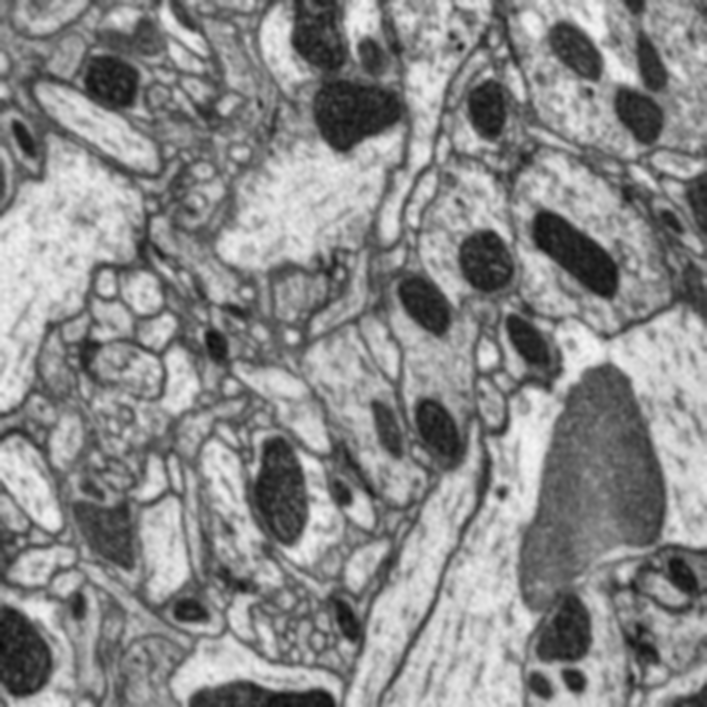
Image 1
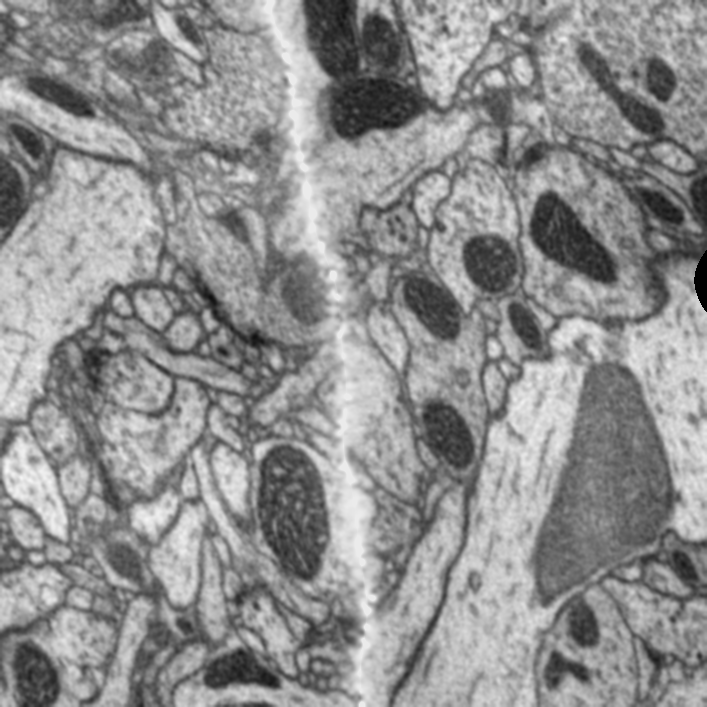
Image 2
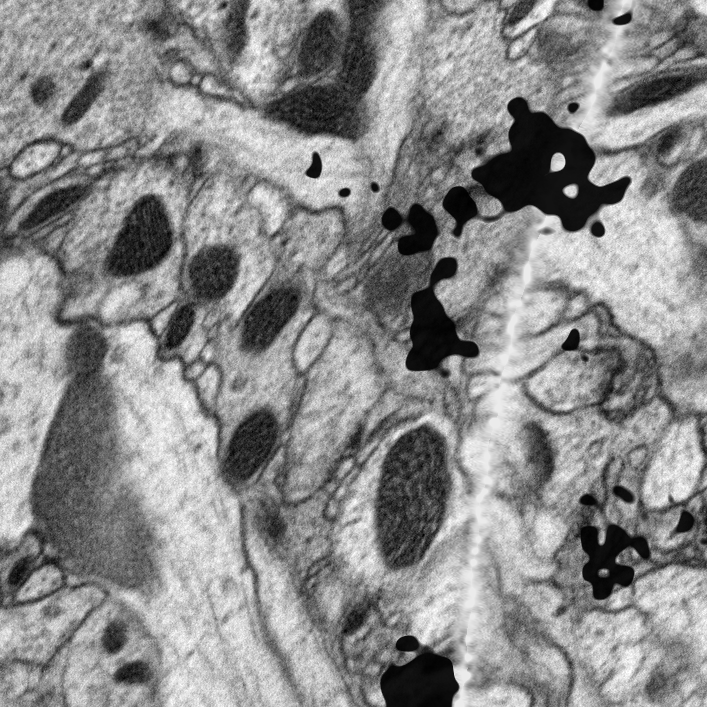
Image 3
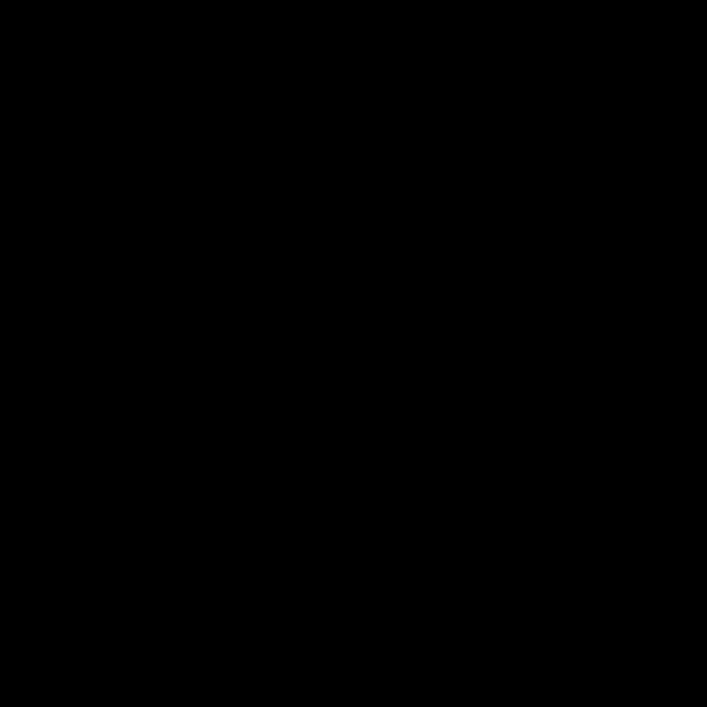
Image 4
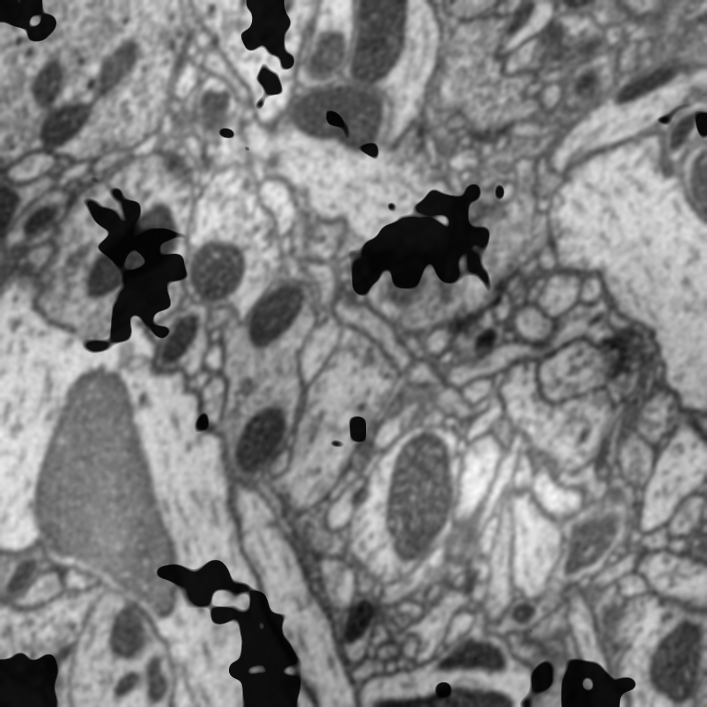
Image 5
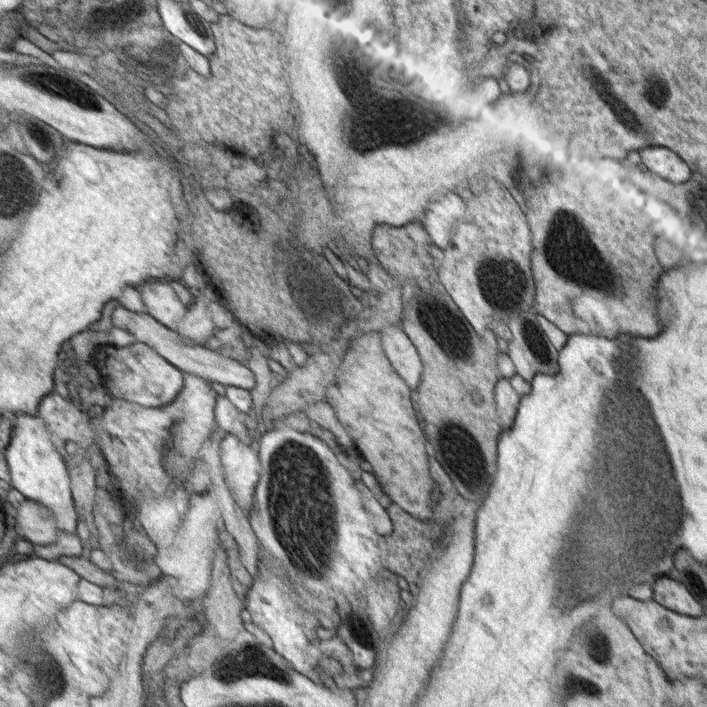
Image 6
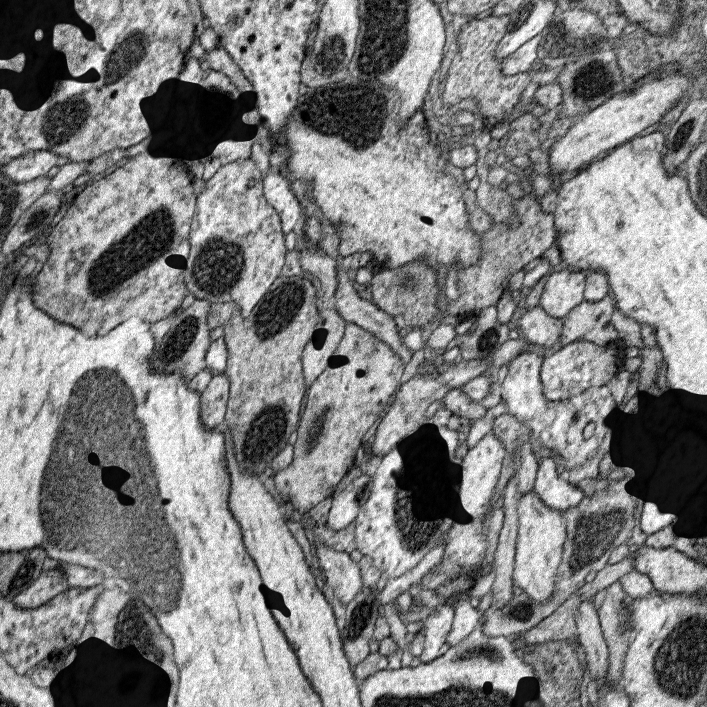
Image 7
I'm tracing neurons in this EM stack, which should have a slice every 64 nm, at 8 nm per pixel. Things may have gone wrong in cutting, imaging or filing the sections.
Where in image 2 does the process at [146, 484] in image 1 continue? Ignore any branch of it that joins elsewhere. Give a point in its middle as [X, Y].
[153, 520]

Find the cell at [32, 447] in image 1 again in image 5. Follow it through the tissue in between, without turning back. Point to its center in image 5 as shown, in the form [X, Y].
[682, 465]

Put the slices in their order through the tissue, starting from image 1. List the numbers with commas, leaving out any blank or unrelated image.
1, 7, 5, 2, 6, 3

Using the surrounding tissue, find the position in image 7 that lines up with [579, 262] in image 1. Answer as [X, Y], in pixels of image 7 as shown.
[127, 262]

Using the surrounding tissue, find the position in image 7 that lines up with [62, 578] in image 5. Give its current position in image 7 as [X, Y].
[62, 578]

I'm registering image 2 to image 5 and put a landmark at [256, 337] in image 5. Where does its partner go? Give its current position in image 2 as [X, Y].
[448, 325]

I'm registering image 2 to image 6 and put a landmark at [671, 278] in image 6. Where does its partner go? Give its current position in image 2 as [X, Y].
[660, 261]

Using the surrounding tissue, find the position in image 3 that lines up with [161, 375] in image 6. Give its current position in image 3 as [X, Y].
[550, 380]

